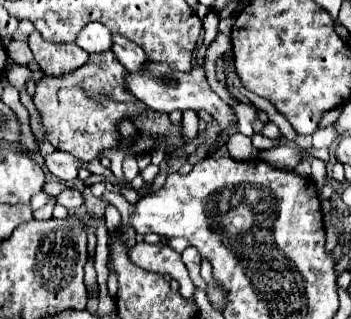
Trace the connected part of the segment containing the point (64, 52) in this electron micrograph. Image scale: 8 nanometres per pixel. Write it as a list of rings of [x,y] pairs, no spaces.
[[[32,32],[30,50],[34,60],[40,64],[40,70],[48,76],[64,76],[76,68],[80,68],[88,60],[88,52],[72,44],[52,44],[40,36],[40,32]]]

